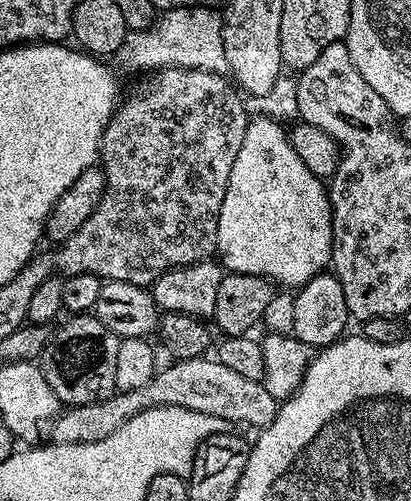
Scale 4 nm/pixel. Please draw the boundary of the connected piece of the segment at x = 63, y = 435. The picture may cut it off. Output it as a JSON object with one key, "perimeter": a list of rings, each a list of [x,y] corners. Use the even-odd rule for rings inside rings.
{"perimeter":[[[215,357],[179,359],[170,364],[170,367],[162,366],[151,377],[151,381],[139,389],[117,391],[109,399],[62,410],[52,424],[52,438],[58,443],[97,441],[148,407],[182,407],[195,413],[226,419],[230,425],[246,423],[252,429],[267,426],[277,413],[279,401],[267,393],[261,380],[243,377],[235,373],[235,369],[227,369],[227,365]]]}

